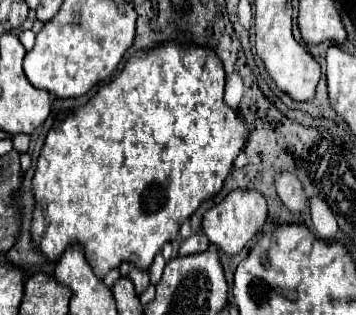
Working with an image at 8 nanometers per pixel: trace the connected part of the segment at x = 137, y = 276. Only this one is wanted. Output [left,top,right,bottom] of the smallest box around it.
[129,267,149,295]

